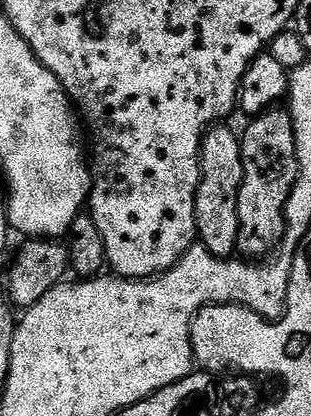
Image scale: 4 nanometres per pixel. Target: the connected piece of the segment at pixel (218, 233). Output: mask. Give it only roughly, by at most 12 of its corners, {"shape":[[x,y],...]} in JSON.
{"shape":[[203,135],[198,241],[218,258],[239,245],[241,138]]}

